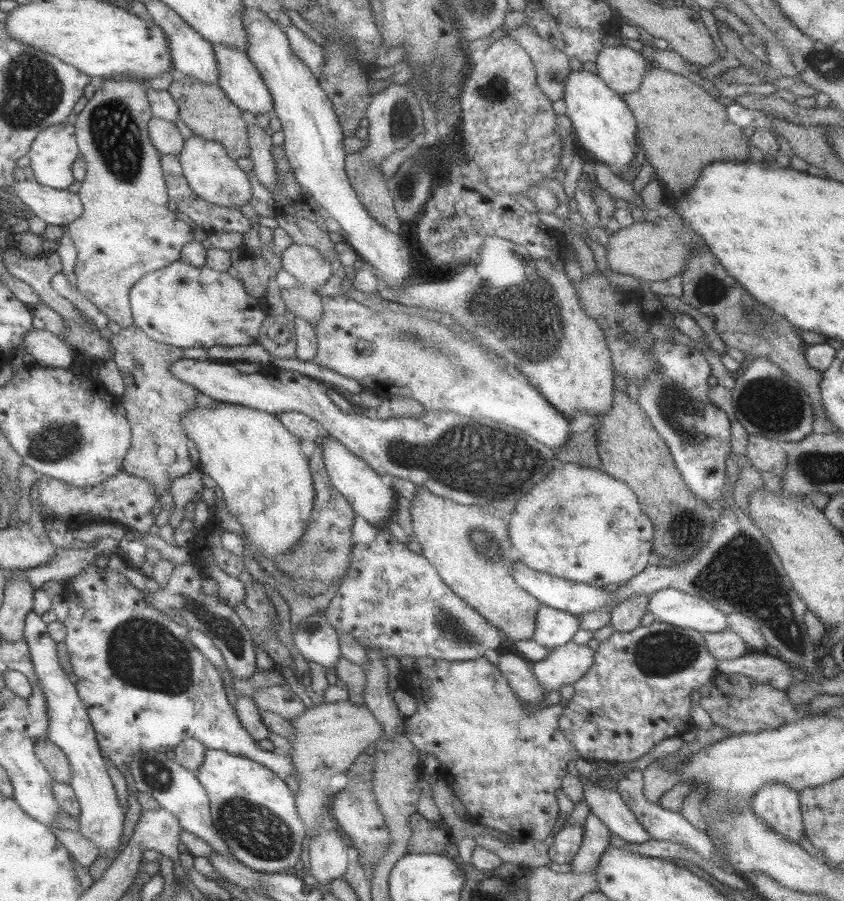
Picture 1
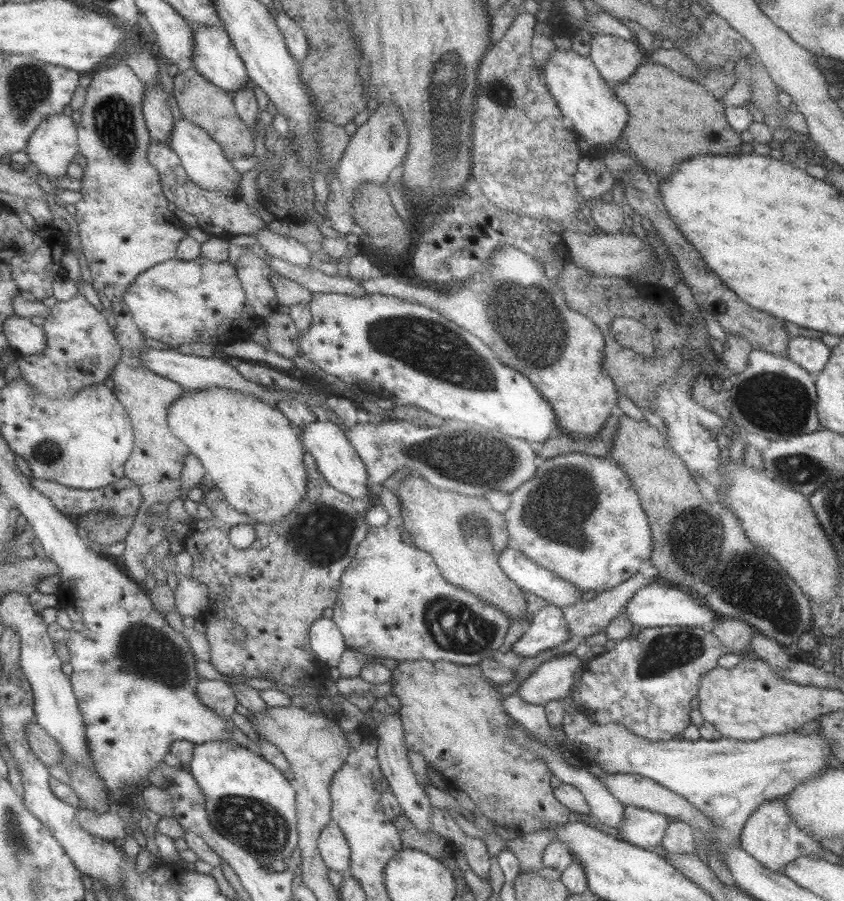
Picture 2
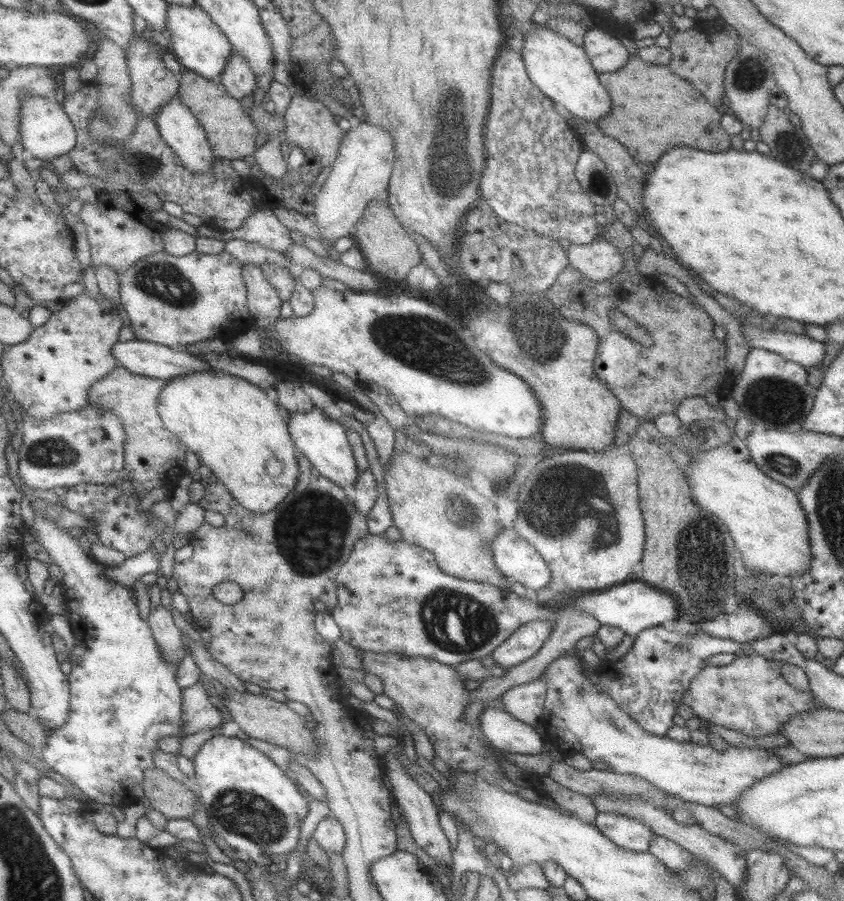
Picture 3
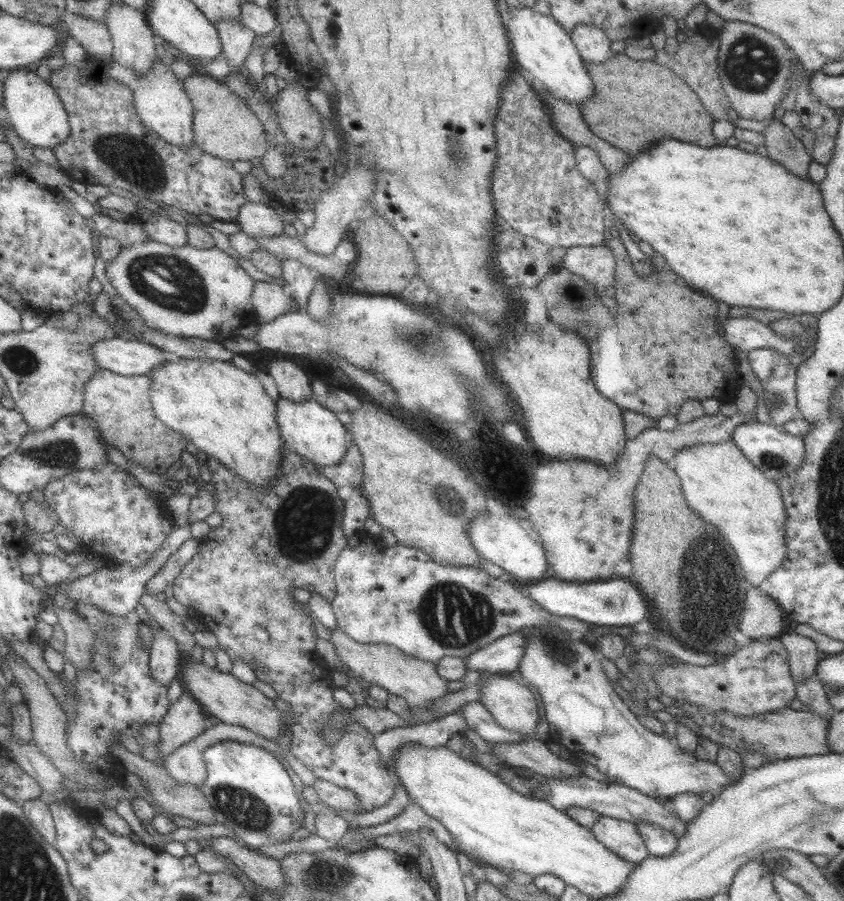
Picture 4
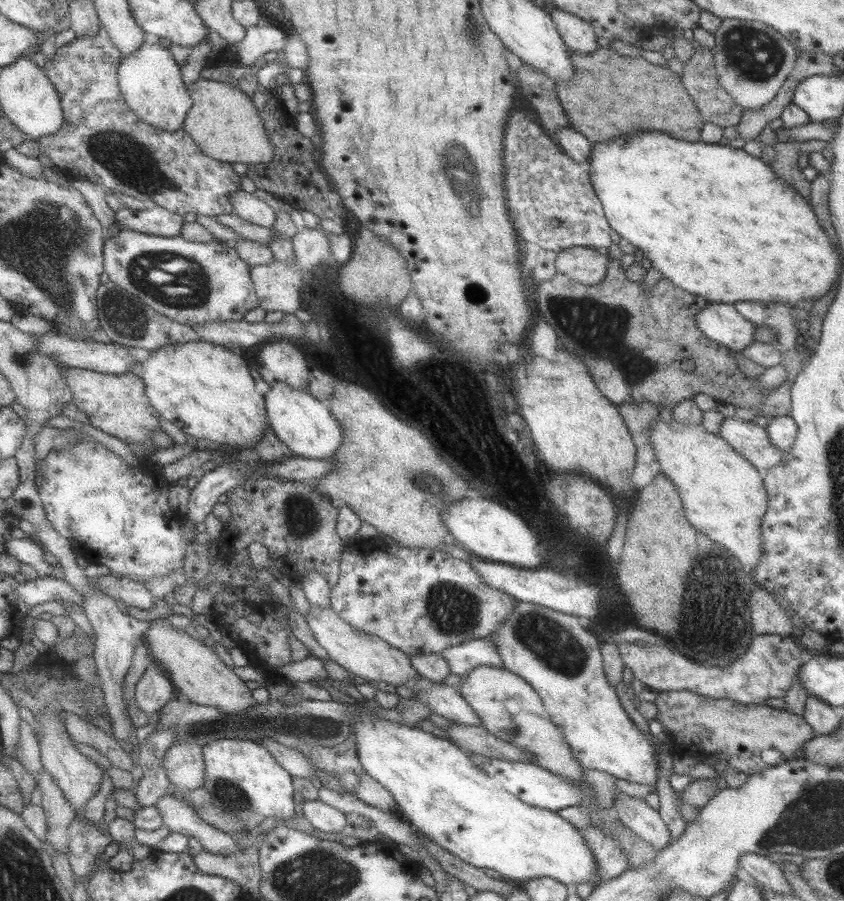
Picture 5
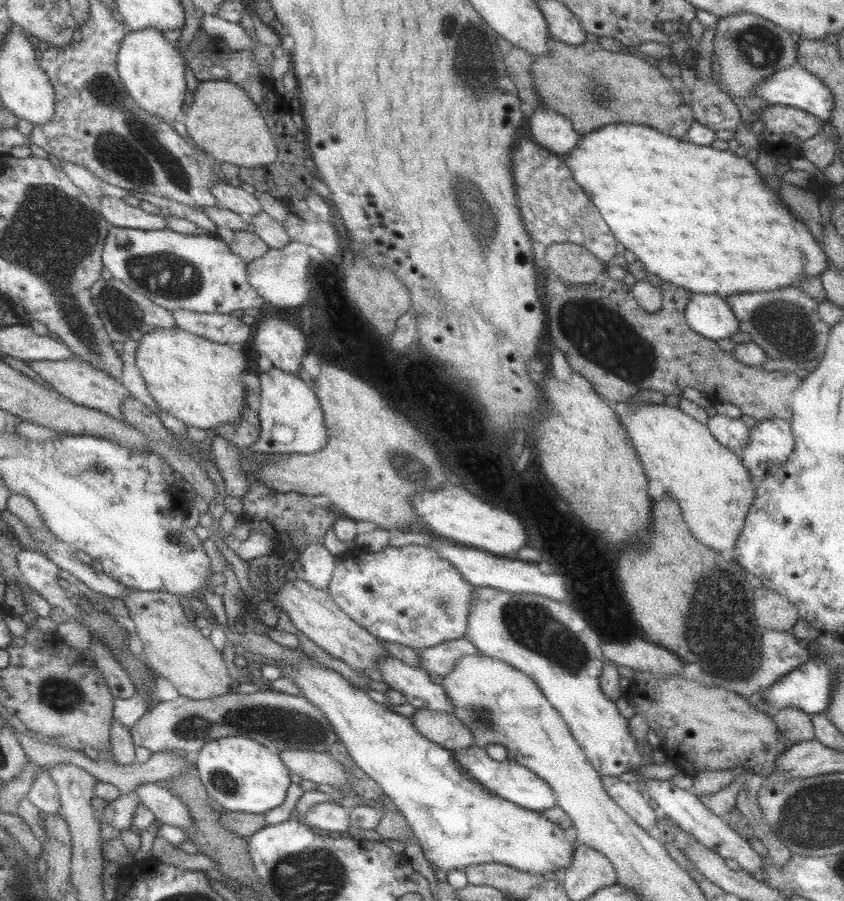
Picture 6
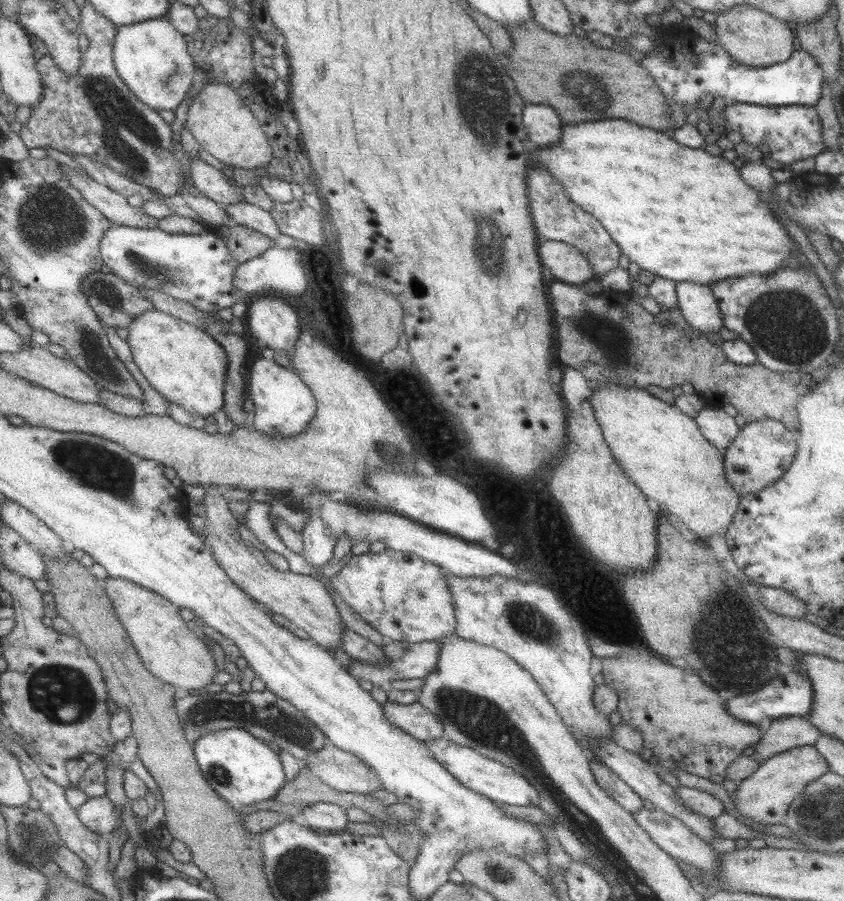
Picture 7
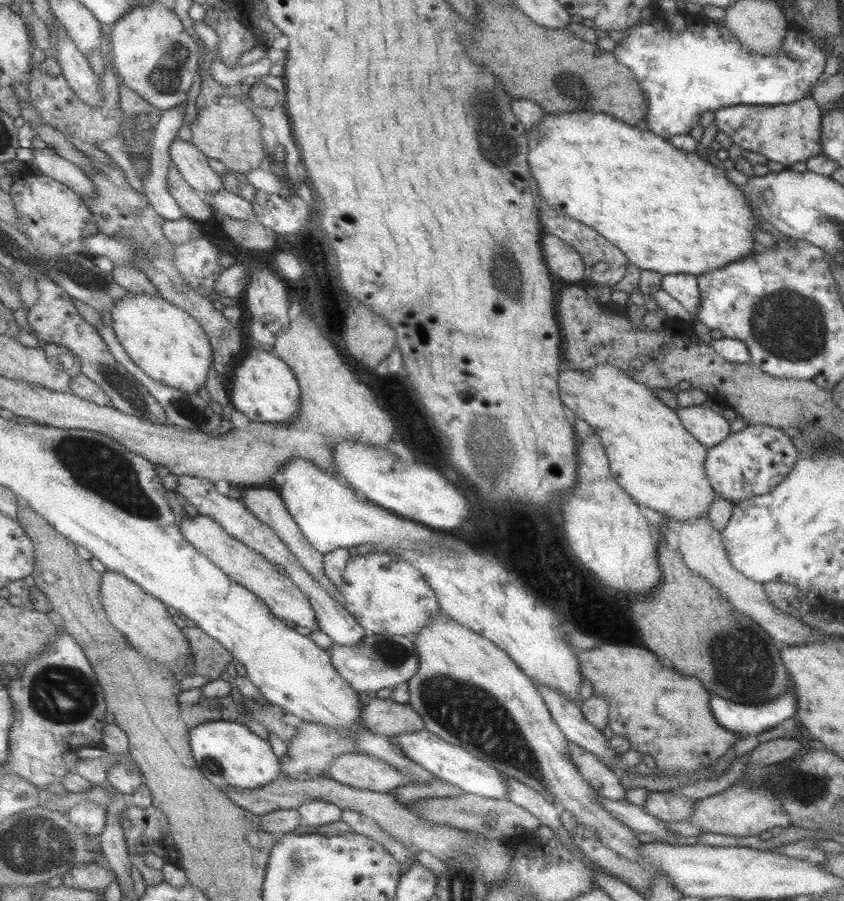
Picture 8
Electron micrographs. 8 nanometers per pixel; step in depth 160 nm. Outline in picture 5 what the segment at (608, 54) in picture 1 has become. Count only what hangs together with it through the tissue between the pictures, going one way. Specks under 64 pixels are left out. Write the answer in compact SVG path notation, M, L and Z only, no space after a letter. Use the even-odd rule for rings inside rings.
M555 7L550 12L550 19L569 50L589 54L599 46L597 36L591 26L571 13Z

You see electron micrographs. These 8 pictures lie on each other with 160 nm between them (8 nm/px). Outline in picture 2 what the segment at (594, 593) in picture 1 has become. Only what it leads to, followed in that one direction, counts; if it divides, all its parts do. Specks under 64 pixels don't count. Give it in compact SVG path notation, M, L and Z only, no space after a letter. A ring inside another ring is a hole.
M511 544L499 553L496 561L505 576L523 592L531 592L560 609L581 601L583 591L535 564Z

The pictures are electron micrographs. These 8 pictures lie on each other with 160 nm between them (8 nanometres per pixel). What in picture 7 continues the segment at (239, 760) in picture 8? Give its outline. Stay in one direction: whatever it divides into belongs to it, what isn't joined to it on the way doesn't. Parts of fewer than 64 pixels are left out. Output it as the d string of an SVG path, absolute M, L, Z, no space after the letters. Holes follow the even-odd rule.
M223 728L203 734L192 744L192 750L207 784L221 800L235 808L271 800L286 782L278 754L247 730Z

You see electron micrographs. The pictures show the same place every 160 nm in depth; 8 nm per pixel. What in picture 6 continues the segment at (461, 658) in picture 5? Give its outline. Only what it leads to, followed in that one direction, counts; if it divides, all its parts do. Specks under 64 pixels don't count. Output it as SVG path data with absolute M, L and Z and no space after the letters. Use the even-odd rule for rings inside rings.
M463 636L429 648L418 649L420 669L428 675L445 676L463 655L481 653Z

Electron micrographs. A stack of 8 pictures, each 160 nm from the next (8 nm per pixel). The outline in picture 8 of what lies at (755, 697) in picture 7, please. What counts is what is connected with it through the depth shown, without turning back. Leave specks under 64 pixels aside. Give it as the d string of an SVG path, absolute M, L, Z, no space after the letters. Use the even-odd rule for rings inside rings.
M789 686L783 694L763 704L733 704L719 696L711 696L709 709L715 723L737 736L767 736L780 722L795 716L797 710L794 690Z

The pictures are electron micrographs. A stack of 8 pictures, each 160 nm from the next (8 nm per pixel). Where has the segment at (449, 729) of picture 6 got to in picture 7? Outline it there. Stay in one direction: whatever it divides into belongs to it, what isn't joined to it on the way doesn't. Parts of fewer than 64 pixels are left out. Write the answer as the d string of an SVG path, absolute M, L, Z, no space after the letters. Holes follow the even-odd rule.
M389 700L383 702L381 709L385 719L409 736L421 742L443 738L443 727L431 713L415 701L413 704L397 704Z

